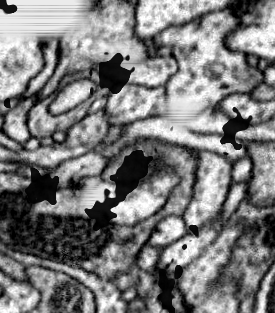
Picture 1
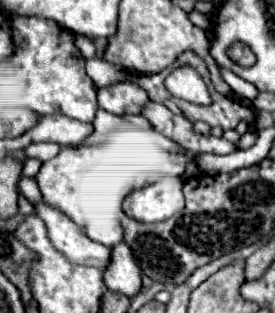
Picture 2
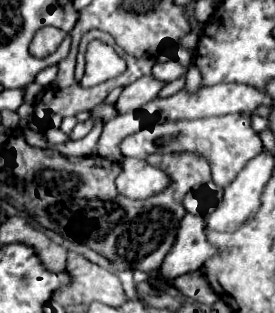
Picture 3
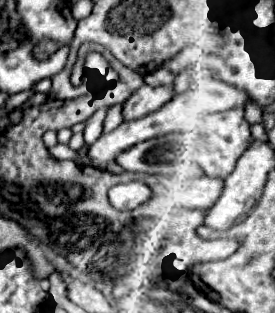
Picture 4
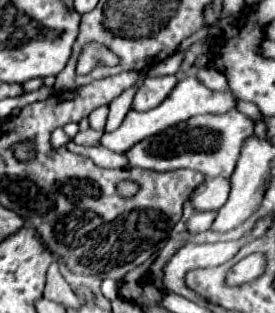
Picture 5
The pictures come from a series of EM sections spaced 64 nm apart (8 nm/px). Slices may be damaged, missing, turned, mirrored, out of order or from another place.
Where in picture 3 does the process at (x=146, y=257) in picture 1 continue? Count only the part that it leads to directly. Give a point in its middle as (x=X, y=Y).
(x=192, y=250)

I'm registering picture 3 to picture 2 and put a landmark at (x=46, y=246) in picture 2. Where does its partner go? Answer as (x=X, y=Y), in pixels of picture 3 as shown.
(x=257, y=212)

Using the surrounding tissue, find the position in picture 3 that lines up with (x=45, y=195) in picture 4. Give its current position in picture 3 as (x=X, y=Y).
(x=54, y=186)

